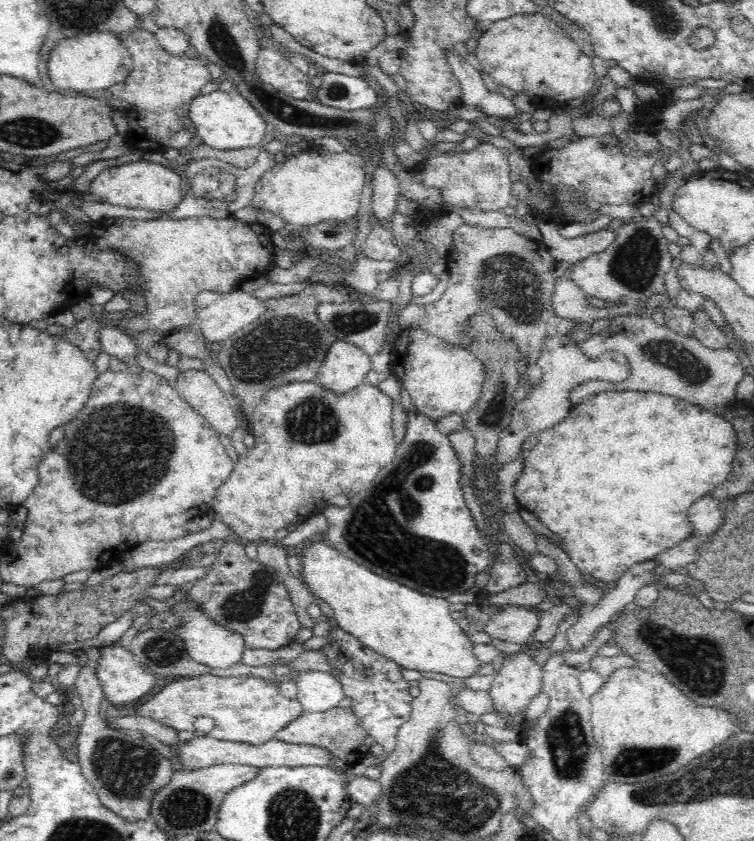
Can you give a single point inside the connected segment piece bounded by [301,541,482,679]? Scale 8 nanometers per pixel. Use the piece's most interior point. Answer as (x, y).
(416, 631)

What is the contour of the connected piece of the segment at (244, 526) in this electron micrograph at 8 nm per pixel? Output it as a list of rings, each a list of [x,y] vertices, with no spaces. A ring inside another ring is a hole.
[[[315,380],[313,382],[296,382],[282,385],[274,390],[270,390],[264,394],[258,406],[248,409],[246,412],[247,422],[249,422],[249,436],[255,438],[255,446],[249,448],[249,452],[245,456],[238,458],[238,462],[234,464],[234,470],[231,472],[230,478],[218,487],[216,496],[214,497],[212,509],[216,512],[218,521],[226,523],[234,534],[237,535],[242,542],[255,541],[271,542],[274,541],[274,536],[280,528],[285,528],[291,522],[300,523],[308,520],[313,515],[324,510],[324,505],[328,504],[330,498],[344,494],[347,497],[353,497],[358,494],[365,486],[374,480],[382,468],[386,464],[390,464],[394,460],[397,450],[397,442],[394,438],[392,423],[393,401],[386,396],[378,387],[363,383],[354,391],[346,394],[335,394],[332,390],[323,388],[321,384]]]

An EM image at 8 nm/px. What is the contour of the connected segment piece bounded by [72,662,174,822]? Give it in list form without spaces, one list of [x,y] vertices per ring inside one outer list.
[[[89,662],[80,668],[72,691],[82,700],[81,706],[85,712],[77,736],[77,756],[82,774],[96,789],[102,805],[110,808],[123,820],[138,822],[152,819],[152,796],[171,779],[174,764],[146,739],[134,738],[125,734],[124,730],[110,728],[104,721],[100,714],[100,703],[105,694],[96,674],[96,664]]]

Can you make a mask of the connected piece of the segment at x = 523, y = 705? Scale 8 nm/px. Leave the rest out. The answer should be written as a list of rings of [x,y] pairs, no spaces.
[[[526,652],[502,656],[489,690],[494,701],[494,712],[503,717],[524,714],[542,691],[542,667]]]

